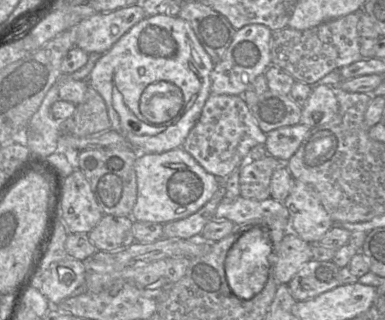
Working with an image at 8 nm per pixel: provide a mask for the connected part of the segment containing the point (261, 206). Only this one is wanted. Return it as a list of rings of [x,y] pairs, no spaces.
[[[238,196],[231,202],[221,201],[214,218],[229,220],[239,225],[262,218],[289,218],[289,213],[283,202],[271,197],[265,200],[252,200]]]

